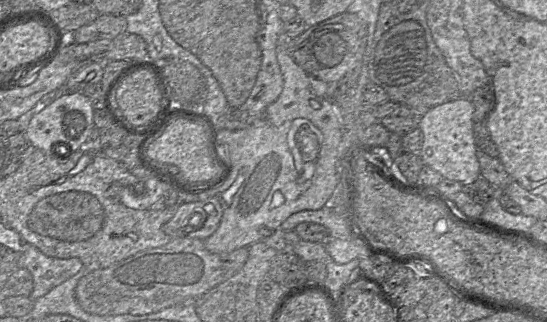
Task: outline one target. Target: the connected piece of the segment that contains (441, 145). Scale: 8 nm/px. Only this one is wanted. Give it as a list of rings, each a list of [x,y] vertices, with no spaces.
[[[461,96],[430,109],[420,117],[418,125],[423,135],[419,154],[424,164],[440,173],[443,178],[462,184],[471,183],[480,176],[473,130],[473,112],[474,108],[470,99]]]

